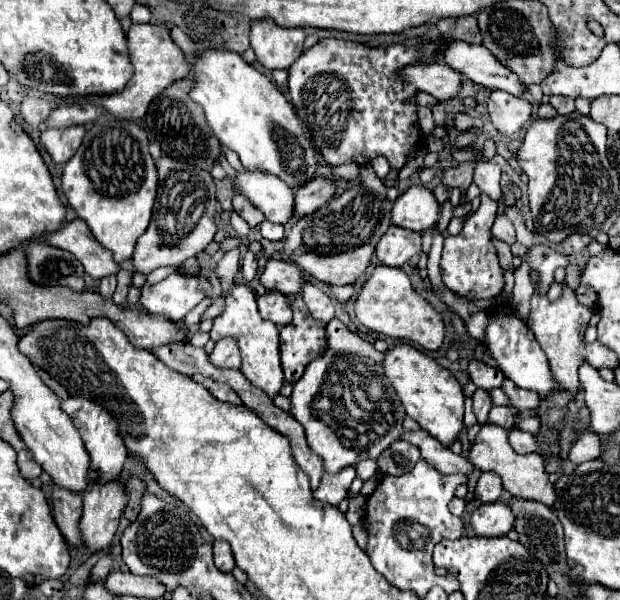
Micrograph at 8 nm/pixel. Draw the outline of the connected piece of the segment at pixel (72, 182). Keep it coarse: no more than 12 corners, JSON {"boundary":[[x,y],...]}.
{"boundary":[[134,122],[86,126],[62,192],[114,262],[148,228],[156,166]]}

